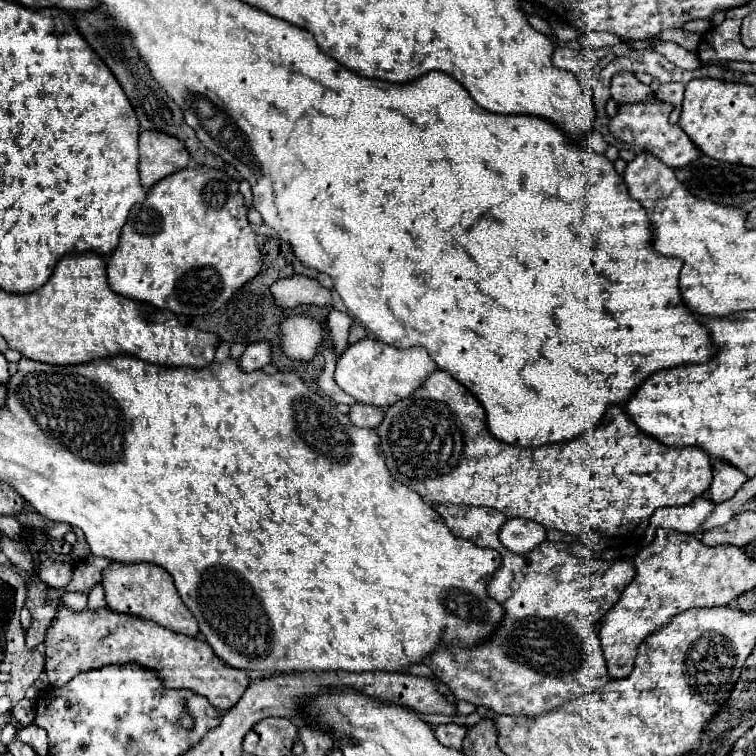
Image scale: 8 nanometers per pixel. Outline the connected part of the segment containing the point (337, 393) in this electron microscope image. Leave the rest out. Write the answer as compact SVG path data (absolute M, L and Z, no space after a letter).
M323 346L321 354L325 358L325 365L324 368L322 368L322 372L316 376L318 388L320 388L326 396L330 396L334 402L342 402L342 404L348 404L348 406L356 404L356 400L354 400L352 396L348 396L344 390L340 390L340 388L336 386L336 382L334 382L334 371L337 358L331 348Z

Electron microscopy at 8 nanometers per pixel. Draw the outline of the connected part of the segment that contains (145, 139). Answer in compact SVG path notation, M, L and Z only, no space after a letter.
M140 132L140 180L144 188L152 188L158 180L174 174L190 164L186 146L164 132Z

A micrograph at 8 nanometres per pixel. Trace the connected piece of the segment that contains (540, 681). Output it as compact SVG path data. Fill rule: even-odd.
M436 506L434 510L446 520L446 526L454 536L468 538L476 546L494 548L502 554L502 566L494 572L488 584L490 596L506 610L506 616L500 630L494 634L494 640L470 650L464 650L460 646L440 648L432 654L432 660L424 660L426 666L434 668L434 676L454 692L456 700L488 708L494 714L534 718L584 694L600 690L610 682L594 622L618 602L624 586L628 586L628 582L634 578L636 570L632 566L632 560L580 560L570 554L567 543L547 539L525 555L512 554L498 542L498 530L506 522L504 514L474 506Z

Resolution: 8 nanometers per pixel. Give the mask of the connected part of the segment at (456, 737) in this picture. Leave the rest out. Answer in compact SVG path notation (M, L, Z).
M440 724L440 726L434 726L434 732L436 732L436 738L438 738L440 744L444 744L448 748L454 748L454 750L462 750L462 740L466 736L466 726Z

